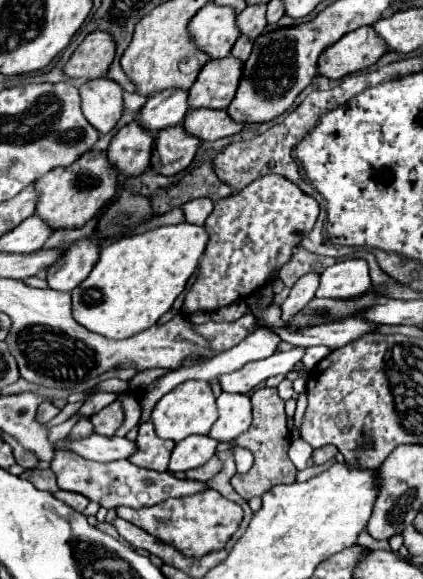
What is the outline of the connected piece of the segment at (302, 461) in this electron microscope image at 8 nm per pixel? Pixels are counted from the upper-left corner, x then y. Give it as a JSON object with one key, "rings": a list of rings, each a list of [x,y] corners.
{"rings":[[[302,438],[294,440],[290,446],[290,460],[294,462],[296,470],[304,470],[310,466],[310,456],[312,456],[312,446],[306,444]]]}

